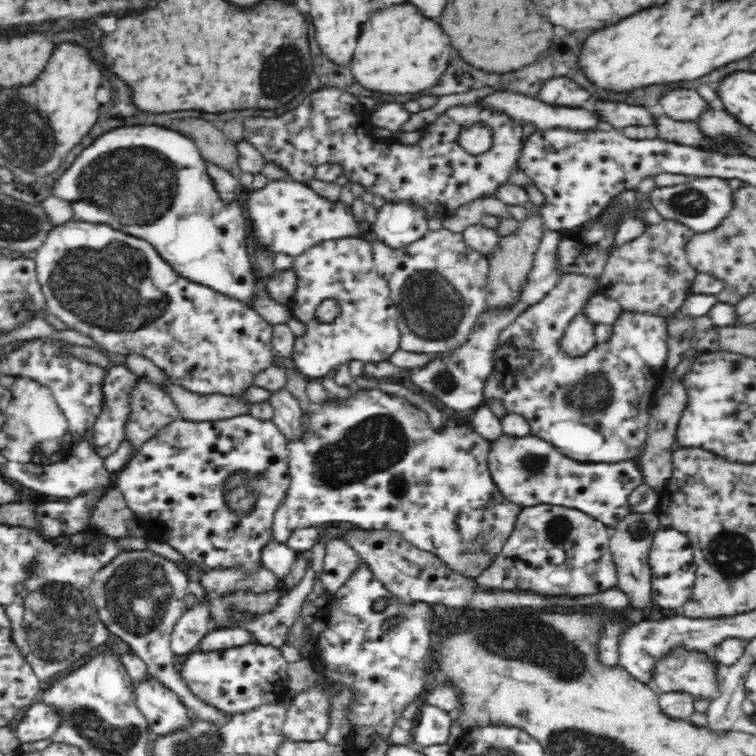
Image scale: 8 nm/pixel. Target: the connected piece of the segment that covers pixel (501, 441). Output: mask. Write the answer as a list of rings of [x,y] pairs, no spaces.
[[[503,433],[491,443],[487,454],[491,479],[504,498],[518,506],[558,505],[582,510],[614,527],[628,514],[626,498],[630,490],[643,482],[635,460],[606,464],[606,462],[574,462],[551,442],[526,433]]]

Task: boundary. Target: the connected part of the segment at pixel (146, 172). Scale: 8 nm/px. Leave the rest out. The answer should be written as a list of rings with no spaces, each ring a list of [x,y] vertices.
[[[154,124],[116,128],[100,136],[78,156],[76,162],[66,162],[66,166],[70,170],[58,180],[54,194],[72,201],[76,219],[105,222],[150,241],[162,258],[168,259],[180,274],[211,286],[249,307],[256,306],[261,294],[266,293],[246,241],[242,194],[232,205],[220,202],[207,173],[208,164],[192,139]]]

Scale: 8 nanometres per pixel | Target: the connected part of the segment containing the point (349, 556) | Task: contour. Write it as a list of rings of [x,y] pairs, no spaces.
[[[331,540],[325,547],[325,566],[321,576],[324,586],[336,592],[346,581],[355,576],[360,568],[369,565],[344,541]]]

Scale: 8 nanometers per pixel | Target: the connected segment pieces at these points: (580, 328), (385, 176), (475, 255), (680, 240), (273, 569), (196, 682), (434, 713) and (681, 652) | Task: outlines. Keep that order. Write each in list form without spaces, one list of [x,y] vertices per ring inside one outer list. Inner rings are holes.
[[[578,313],[562,331],[555,344],[566,358],[582,358],[590,350],[598,347],[595,326],[590,325]]]
[[[336,88],[318,90],[304,98],[294,110],[272,118],[246,118],[242,121],[243,140],[249,142],[260,153],[266,164],[274,165],[285,172],[290,179],[308,184],[315,178],[314,169],[324,162],[341,162],[344,176],[354,184],[360,184],[366,192],[378,196],[387,203],[407,202],[417,206],[426,221],[448,220],[456,216],[458,208],[464,208],[480,198],[493,198],[500,194],[500,186],[512,182],[512,174],[520,174],[521,159],[524,153],[526,137],[522,125],[506,118],[503,114],[492,114],[477,106],[454,106],[431,125],[418,144],[404,145],[395,140],[379,141],[366,136],[361,123],[356,121],[362,110],[358,98]],[[472,126],[483,126],[491,133],[491,150],[481,157],[470,155],[460,145],[460,134]]]
[[[442,228],[429,230],[423,237],[400,248],[390,248],[380,241],[372,244],[377,272],[386,280],[391,299],[399,307],[400,348],[412,352],[452,351],[462,347],[472,336],[476,322],[486,308],[489,260],[462,238],[460,233]]]
[[[664,219],[658,224],[647,225],[638,236],[631,238],[616,252],[608,255],[608,260],[600,271],[596,291],[614,298],[626,312],[653,314],[660,317],[670,316],[690,292],[688,285],[696,272],[696,269],[688,260],[686,252],[689,238],[694,233],[685,224],[670,219]]]
[[[272,540],[262,553],[262,569],[270,571],[274,579],[284,581],[299,562],[298,552],[287,544]]]
[[[253,642],[209,653],[192,650],[182,662],[179,677],[200,702],[222,713],[243,711],[261,702],[286,700],[290,693],[287,660],[276,647]]]
[[[425,702],[421,708],[420,720],[414,728],[414,746],[432,746],[452,743],[453,717],[446,709]]]
[[[684,643],[676,644],[676,646],[671,646],[658,659],[656,664],[651,666],[651,670],[654,671],[653,689],[659,693],[678,692],[687,694],[693,701],[712,702],[722,692],[724,668],[712,652],[694,649],[685,646]]]

